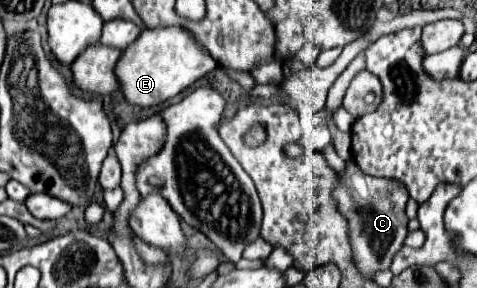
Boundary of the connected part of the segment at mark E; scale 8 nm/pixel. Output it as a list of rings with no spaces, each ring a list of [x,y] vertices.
[[[152,28],[142,30],[140,36],[130,44],[114,72],[120,80],[120,90],[128,104],[150,108],[156,104],[162,104],[188,86],[192,86],[196,80],[200,80],[204,74],[218,68],[218,62],[182,28]]]

